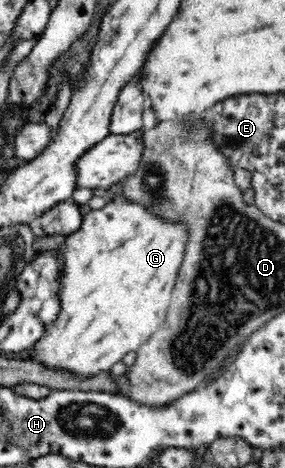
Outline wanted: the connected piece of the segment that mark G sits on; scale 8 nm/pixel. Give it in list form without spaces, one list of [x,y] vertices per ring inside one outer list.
[[[119,188],[112,189],[104,205],[91,209],[83,217],[80,230],[67,236],[65,243],[58,248],[62,251],[60,259],[66,263],[60,290],[62,310],[38,344],[34,344],[35,356],[31,359],[80,375],[109,373],[128,352],[136,352],[156,330],[166,328],[173,286],[190,236],[188,224],[186,220],[153,214],[142,203],[128,199]]]

